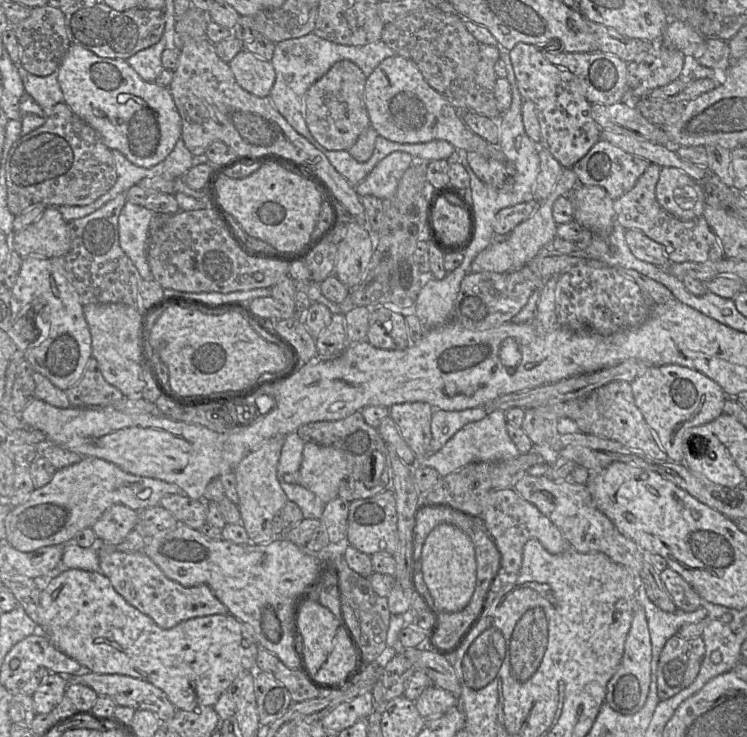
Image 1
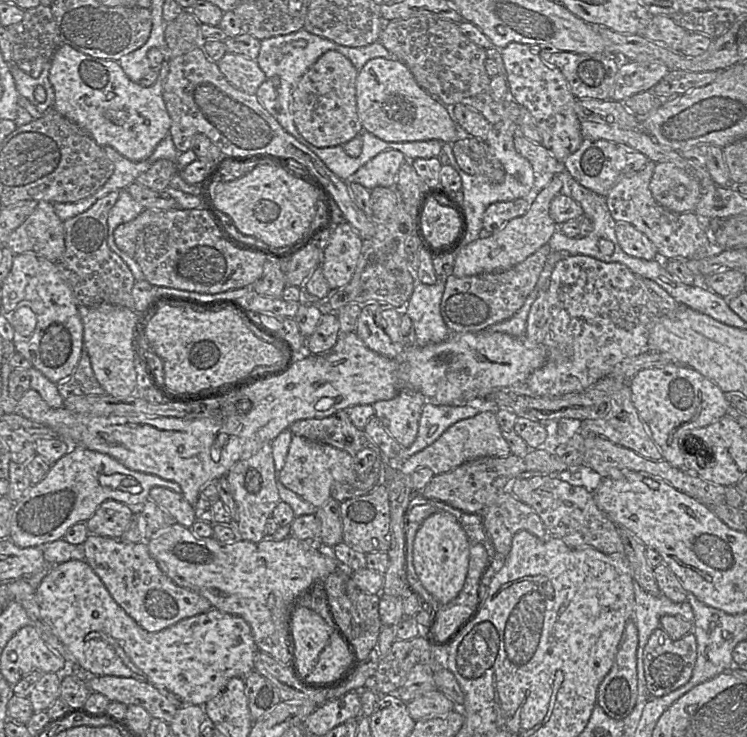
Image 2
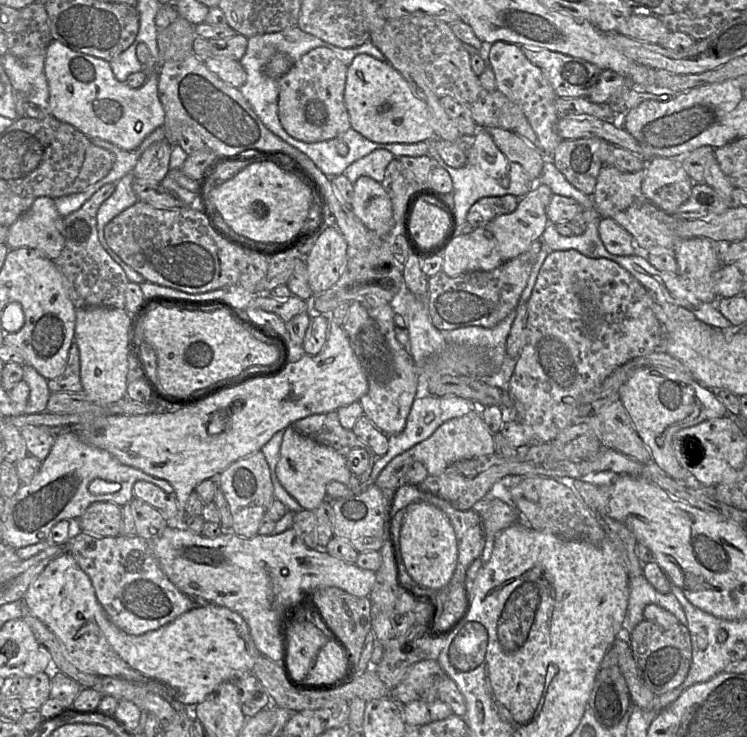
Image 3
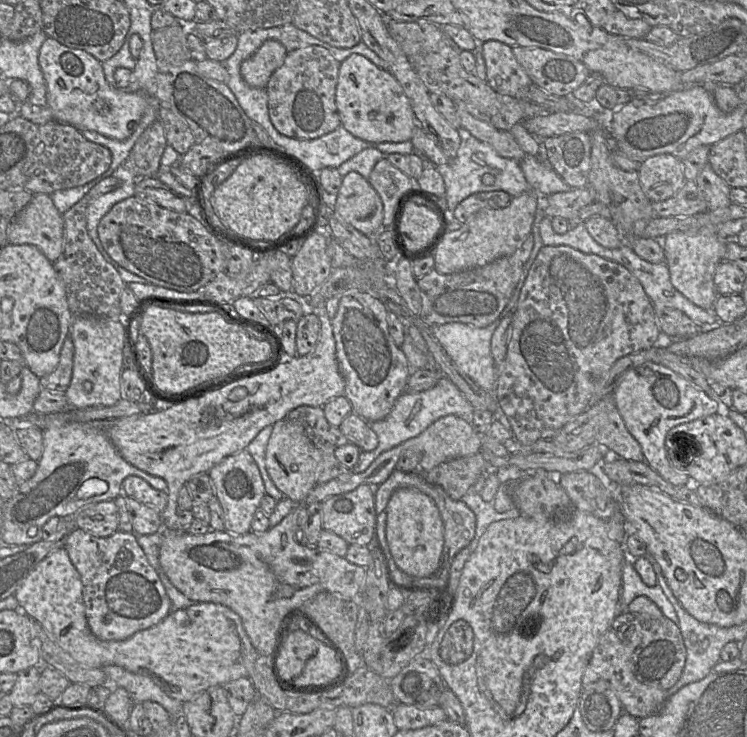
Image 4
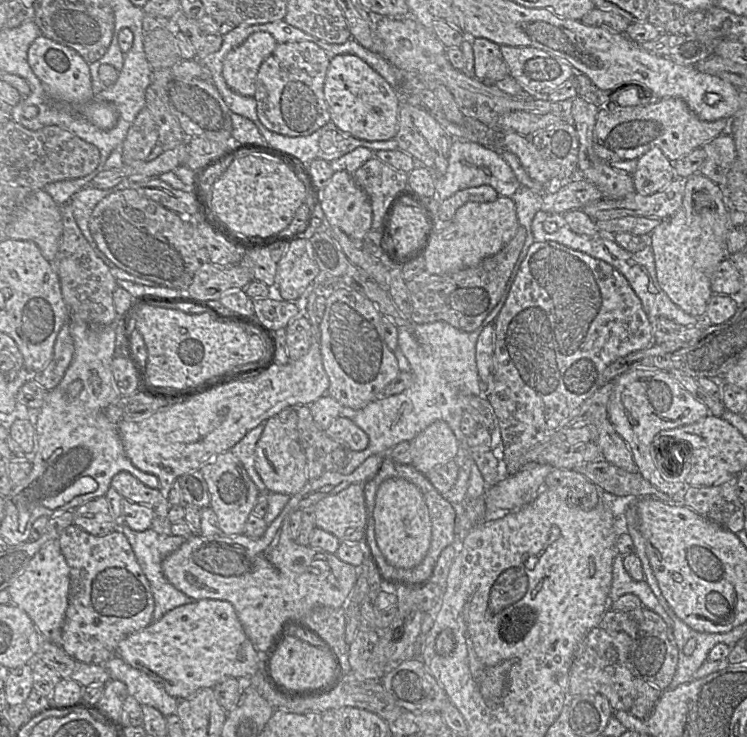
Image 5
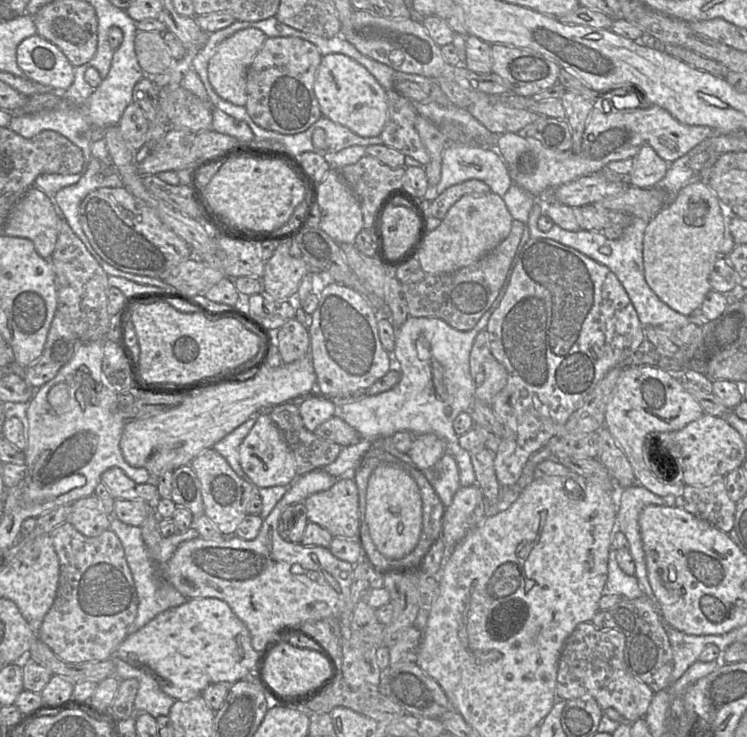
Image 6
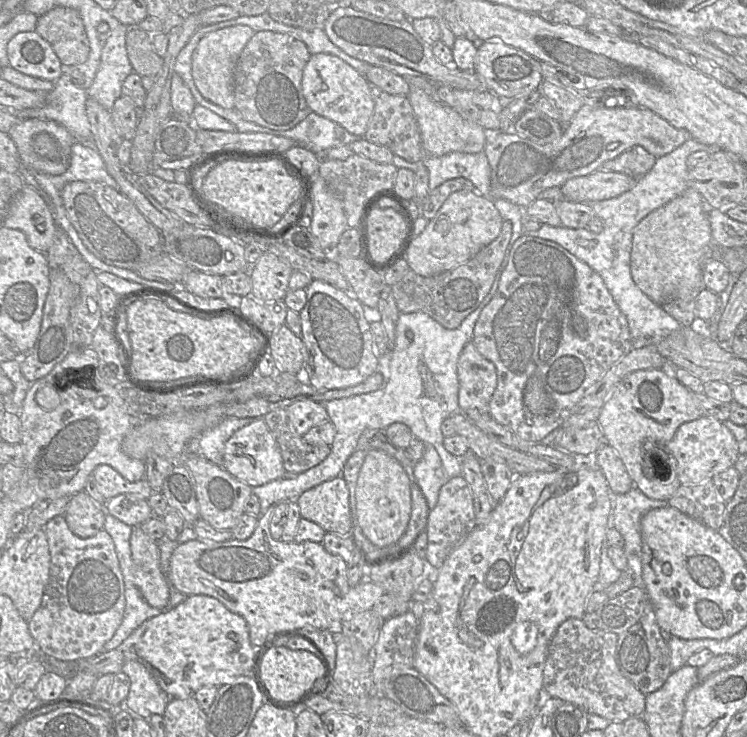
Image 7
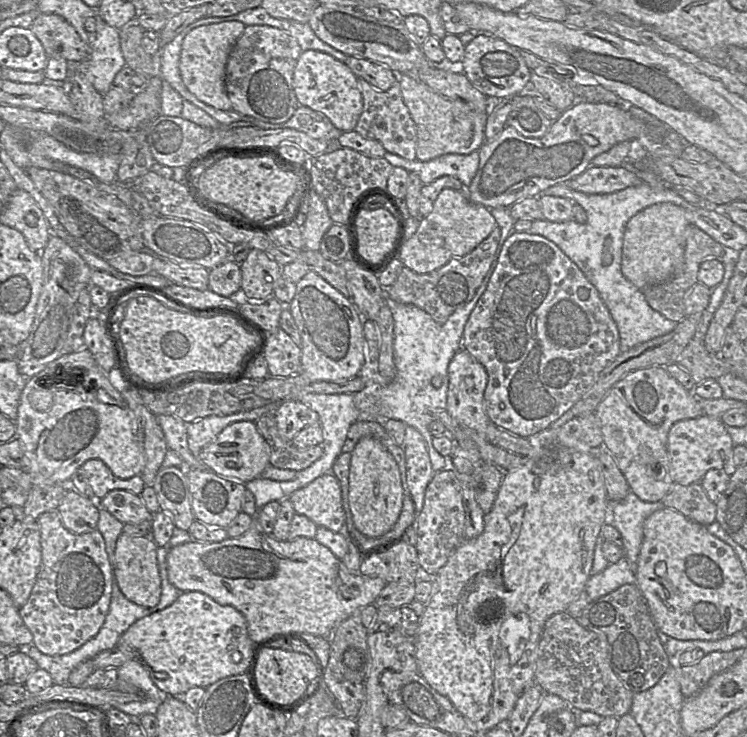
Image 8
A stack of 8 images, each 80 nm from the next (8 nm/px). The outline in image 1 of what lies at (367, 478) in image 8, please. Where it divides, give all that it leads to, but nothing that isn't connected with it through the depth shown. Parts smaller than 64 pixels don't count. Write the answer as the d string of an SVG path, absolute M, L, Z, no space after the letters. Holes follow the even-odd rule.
M437 525L427 536L421 551L423 579L441 612L460 612L470 602L475 586L477 564L470 538L454 525Z

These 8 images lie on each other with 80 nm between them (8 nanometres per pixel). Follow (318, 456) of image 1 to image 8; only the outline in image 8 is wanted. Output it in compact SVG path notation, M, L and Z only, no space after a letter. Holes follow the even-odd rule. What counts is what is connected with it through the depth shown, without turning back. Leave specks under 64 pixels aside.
M238 421L229 424L199 454L199 459L213 472L242 483L261 477L270 464L271 447L259 433L255 422Z

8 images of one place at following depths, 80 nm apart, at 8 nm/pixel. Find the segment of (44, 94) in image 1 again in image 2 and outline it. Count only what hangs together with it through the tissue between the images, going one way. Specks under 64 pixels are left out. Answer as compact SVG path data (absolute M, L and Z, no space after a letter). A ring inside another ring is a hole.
M9 64L19 96L27 98L43 114L52 108L55 93L48 77L50 64L45 65L41 74L36 78L31 77L16 64ZM37 86L42 86L46 92L46 99L43 102L38 102L34 97Z

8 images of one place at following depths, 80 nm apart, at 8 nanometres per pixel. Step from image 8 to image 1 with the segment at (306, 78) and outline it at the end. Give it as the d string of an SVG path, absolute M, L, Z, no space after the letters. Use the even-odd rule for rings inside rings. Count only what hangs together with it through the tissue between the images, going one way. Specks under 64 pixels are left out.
M400 55L384 59L367 77L365 85L365 105L370 125L379 136L398 143L422 143L432 140L445 140L457 150L476 152L484 157L506 163L507 159L498 145L492 145L472 132L464 123L461 113L425 80L418 66L412 60Z

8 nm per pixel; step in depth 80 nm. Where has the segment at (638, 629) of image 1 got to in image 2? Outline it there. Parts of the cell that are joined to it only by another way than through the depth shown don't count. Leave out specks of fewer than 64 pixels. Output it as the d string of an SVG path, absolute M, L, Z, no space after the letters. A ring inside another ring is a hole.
M628 621L613 665L600 683L596 704L610 718L620 720L635 707L638 696L637 654L639 638L635 622Z

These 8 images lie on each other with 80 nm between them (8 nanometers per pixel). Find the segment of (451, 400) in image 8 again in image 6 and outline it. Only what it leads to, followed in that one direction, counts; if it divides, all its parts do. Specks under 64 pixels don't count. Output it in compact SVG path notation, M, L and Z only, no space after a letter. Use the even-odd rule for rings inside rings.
M485 328L478 333L473 342L469 363L475 385L475 399L491 406L494 397L506 384L507 372L492 355Z

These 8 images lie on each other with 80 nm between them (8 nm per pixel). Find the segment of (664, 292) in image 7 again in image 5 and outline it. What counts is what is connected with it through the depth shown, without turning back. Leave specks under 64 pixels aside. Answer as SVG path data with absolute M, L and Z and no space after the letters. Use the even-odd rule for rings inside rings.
M693 174L683 181L684 191L680 208L653 229L648 236L656 268L656 278L660 288L671 301L685 313L694 317L703 317L707 303L712 296L711 277L718 264L727 257L726 238L730 230L729 217L725 203L725 190L704 175Z

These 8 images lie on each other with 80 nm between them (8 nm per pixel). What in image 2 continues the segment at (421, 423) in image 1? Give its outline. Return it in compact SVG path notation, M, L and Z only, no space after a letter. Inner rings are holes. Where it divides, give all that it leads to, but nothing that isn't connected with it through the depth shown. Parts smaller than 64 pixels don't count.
M402 389L390 400L382 400L372 404L377 417L389 434L402 447L410 447L415 441L419 428L419 420L426 397L411 389Z

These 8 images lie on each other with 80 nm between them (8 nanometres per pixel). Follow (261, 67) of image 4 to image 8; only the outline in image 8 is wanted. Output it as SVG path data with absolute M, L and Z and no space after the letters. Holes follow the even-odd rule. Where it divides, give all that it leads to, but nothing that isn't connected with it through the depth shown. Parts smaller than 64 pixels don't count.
M238 21L198 26L185 34L182 41L179 71L185 87L203 103L215 109L231 110L225 87L226 64L229 54L245 26Z

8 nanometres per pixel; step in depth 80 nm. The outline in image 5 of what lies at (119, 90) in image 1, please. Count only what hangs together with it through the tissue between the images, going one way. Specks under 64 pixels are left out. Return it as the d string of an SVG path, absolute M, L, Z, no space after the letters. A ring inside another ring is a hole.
M41 35L30 45L27 61L52 100L68 105L100 129L110 130L116 126L119 118L116 107L95 96L89 64L78 52Z

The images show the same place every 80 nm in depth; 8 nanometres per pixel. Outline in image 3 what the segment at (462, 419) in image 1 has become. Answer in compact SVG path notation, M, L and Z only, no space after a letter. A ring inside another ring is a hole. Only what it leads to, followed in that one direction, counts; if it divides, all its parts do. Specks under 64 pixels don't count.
M427 395L417 397L411 407L411 411L407 417L407 422L405 429L394 435L388 435L389 437L389 448L385 455L378 456L375 455L370 460L370 466L366 470L366 474L370 474L369 480L374 481L381 470L390 462L395 456L409 450L414 445L426 440L429 438L435 430L441 426L444 422L467 415L468 413L475 411L476 408L480 405L478 402L475 402L470 399L465 399L462 397L441 397L434 395Z

